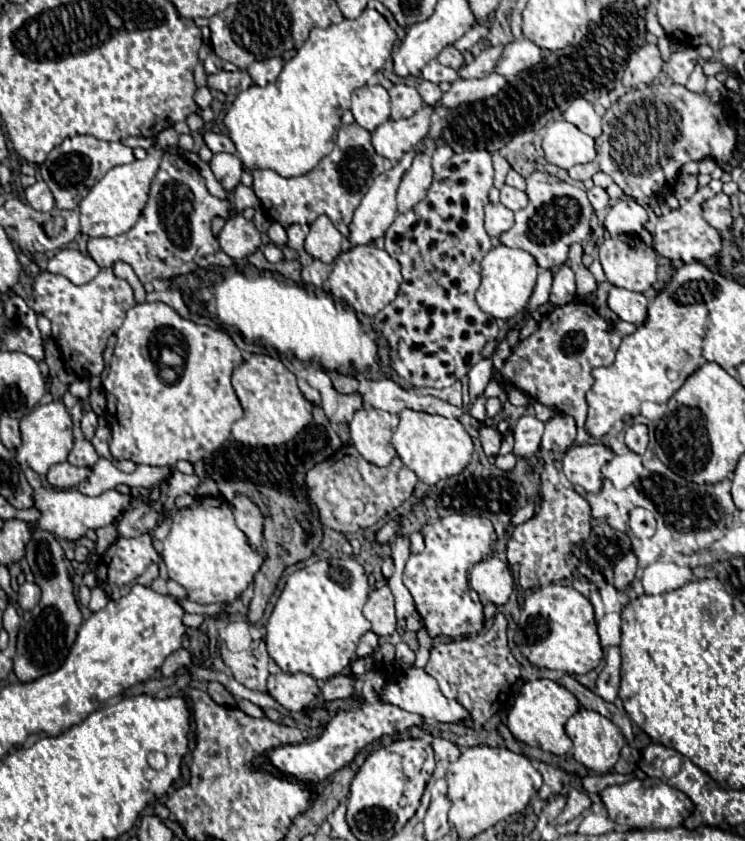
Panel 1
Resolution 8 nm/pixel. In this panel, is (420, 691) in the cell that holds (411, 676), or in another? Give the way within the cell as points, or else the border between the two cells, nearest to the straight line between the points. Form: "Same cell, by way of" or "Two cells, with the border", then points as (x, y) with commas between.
Same cell, by way of (415, 684)

